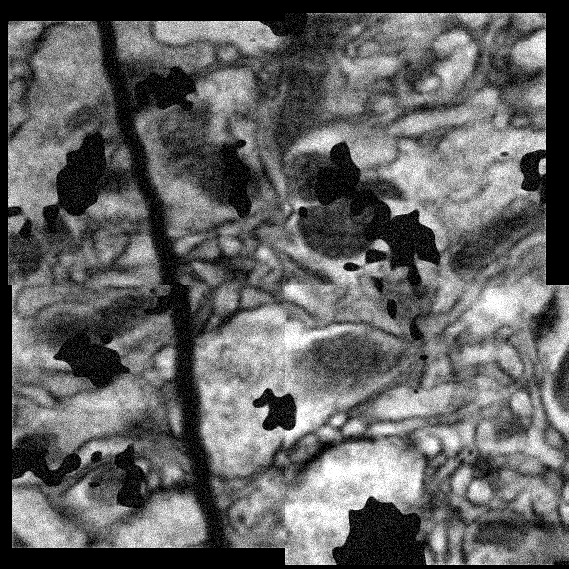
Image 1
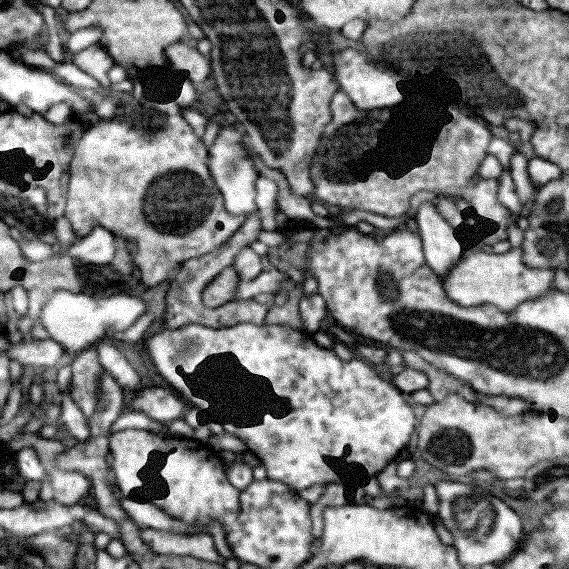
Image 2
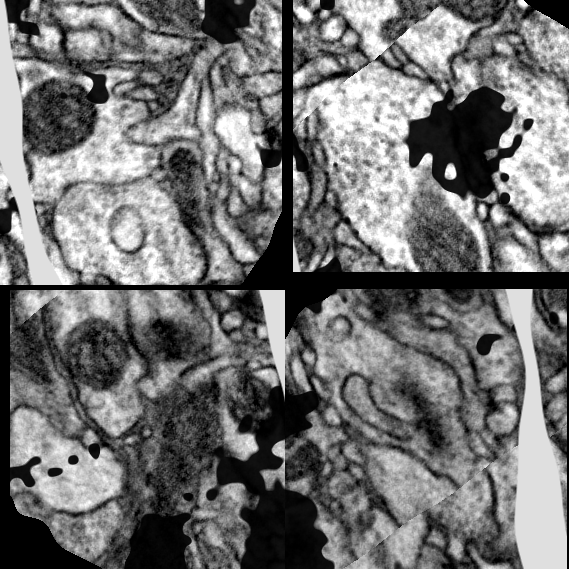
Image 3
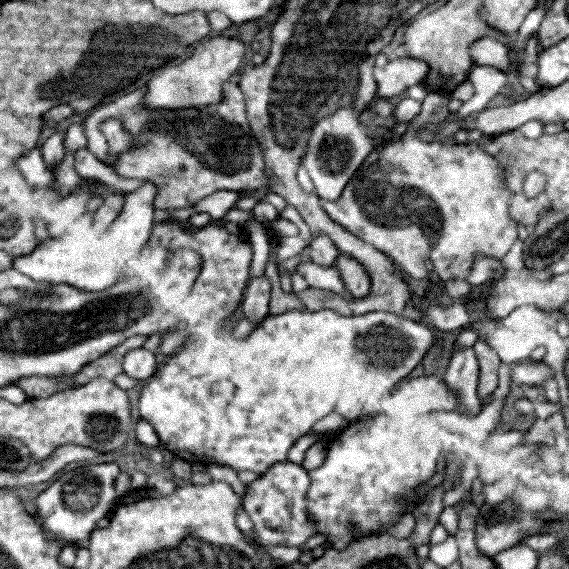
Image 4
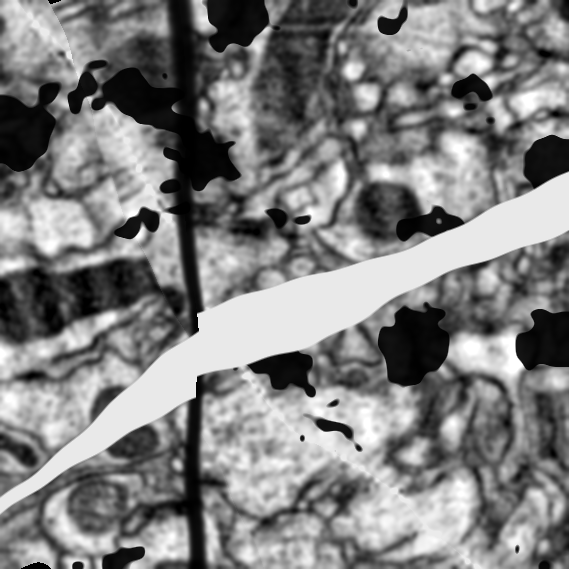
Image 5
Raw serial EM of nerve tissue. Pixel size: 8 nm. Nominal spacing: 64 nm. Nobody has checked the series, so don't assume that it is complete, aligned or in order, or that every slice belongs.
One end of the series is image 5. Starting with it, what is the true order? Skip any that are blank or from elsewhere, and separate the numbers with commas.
5, 2, 4, 1, 3

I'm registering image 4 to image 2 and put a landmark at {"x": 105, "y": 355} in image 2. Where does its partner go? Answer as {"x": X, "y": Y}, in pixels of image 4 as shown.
{"x": 463, "y": 345}

